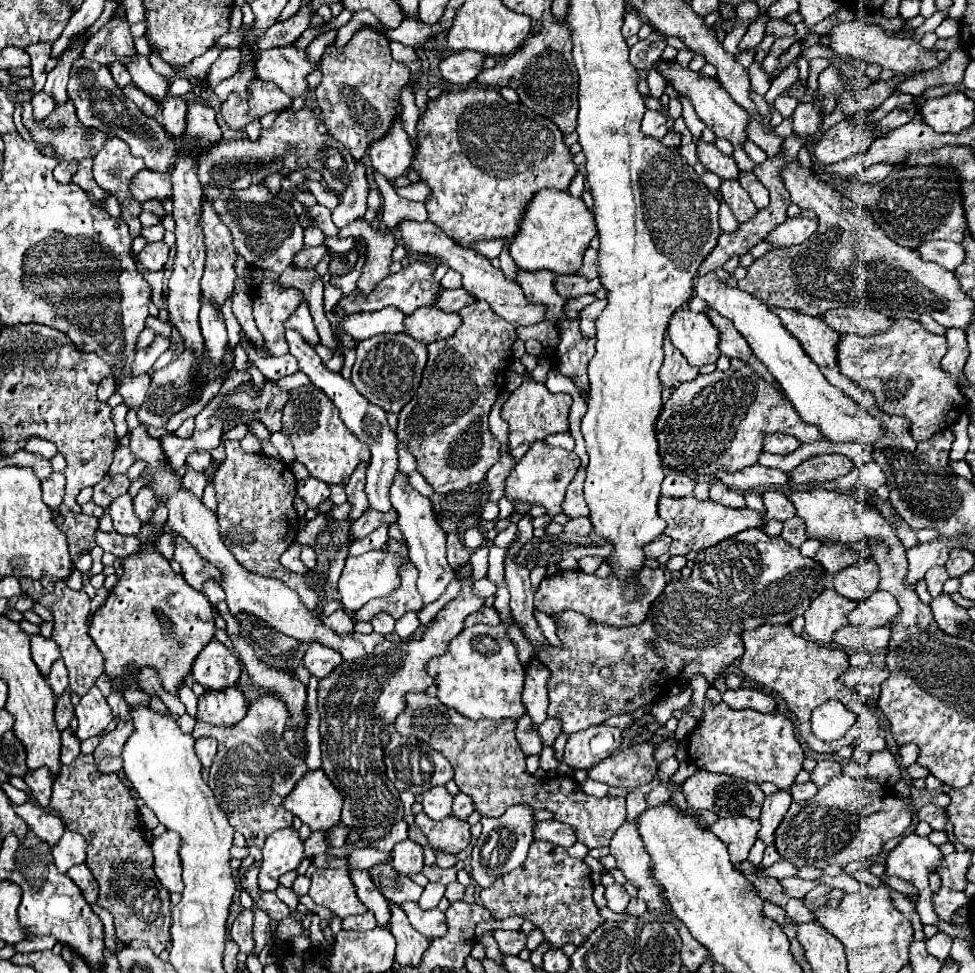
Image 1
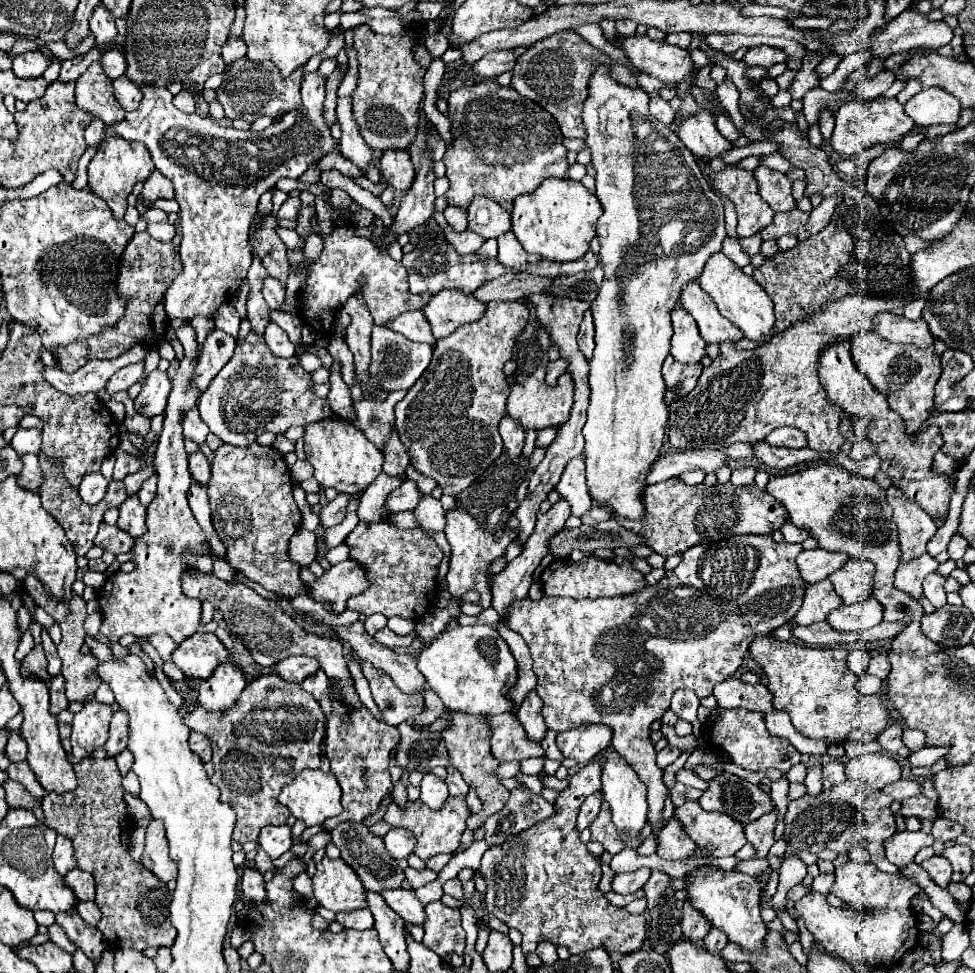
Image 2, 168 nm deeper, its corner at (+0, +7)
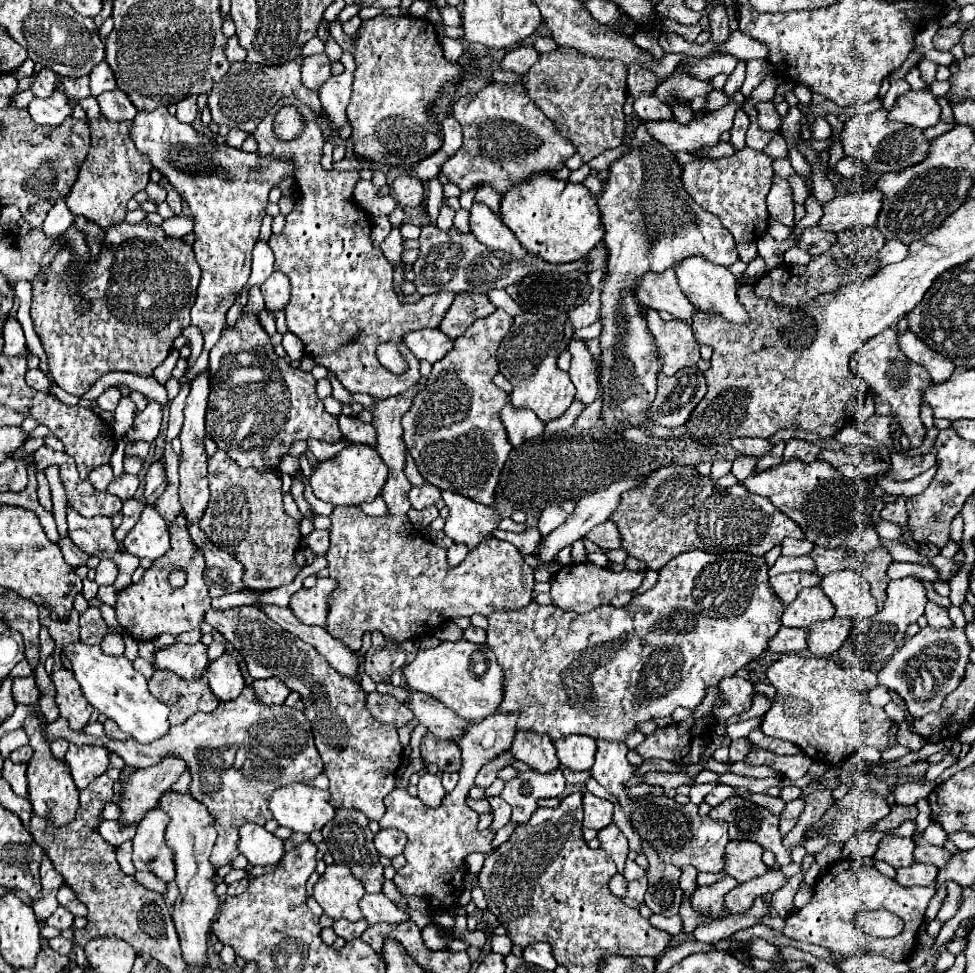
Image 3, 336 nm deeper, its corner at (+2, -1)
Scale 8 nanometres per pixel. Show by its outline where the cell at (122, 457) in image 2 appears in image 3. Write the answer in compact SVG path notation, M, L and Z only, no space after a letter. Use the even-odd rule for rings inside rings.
M125 472L123 476L115 478L115 480L109 484L107 492L109 492L109 494L115 494L115 496L119 496L121 500L127 500L129 496L133 496L133 494L135 494L137 486L139 486L139 480L137 480L137 476L135 476L135 474L127 474L127 472Z

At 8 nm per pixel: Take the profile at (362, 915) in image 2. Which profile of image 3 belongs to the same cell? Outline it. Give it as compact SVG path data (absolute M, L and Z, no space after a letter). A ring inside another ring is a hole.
M337 920L333 930L337 936L345 938L347 942L353 940L353 938L359 938L365 930L367 930L367 920L359 920L359 922L349 922L349 920Z

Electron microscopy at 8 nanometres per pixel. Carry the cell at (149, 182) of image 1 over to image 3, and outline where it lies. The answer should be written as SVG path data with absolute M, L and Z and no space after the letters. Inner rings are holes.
M161 178L161 186L167 190L167 204L169 204L169 208L175 212L175 214L181 214L181 198L177 196L177 192L173 190L173 186L165 180L165 178Z

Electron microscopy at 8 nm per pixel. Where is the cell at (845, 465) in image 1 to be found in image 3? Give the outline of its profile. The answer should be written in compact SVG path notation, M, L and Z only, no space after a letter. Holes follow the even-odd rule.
M739 438L739 440L733 440L731 446L739 452L739 454L745 454L745 456L755 456L755 458L763 458L765 454L771 452L773 444L769 440L761 440L761 438Z

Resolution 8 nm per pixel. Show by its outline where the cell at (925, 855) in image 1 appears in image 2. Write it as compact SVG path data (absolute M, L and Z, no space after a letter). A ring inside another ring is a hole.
M897 832L895 836L891 836L891 840L885 840L885 856L891 864L895 866L907 866L913 862L915 854L923 848L923 846L931 846L933 844L933 836L925 834L925 832Z

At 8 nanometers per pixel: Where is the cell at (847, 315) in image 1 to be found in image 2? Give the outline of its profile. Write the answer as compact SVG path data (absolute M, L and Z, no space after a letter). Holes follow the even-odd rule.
M883 312L877 316L875 332L889 342L915 344L919 348L935 344L925 320L907 320L905 316L893 312Z

